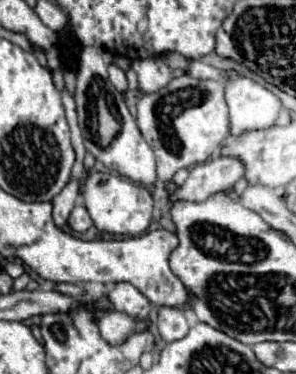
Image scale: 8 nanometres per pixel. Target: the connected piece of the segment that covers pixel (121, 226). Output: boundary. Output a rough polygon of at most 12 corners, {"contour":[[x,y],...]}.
{"contour":[[114,171],[88,175],[84,205],[112,235],[140,235],[152,195]]}

